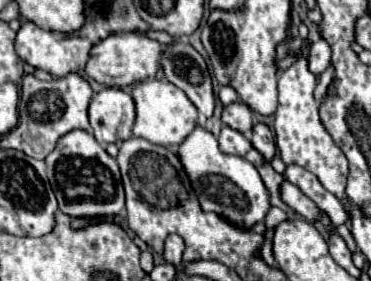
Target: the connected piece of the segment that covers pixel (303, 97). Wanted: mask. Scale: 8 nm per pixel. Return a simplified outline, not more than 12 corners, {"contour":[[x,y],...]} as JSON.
{"contour":[[306,41],[278,79],[276,147],[346,203],[348,161],[314,101]]}

